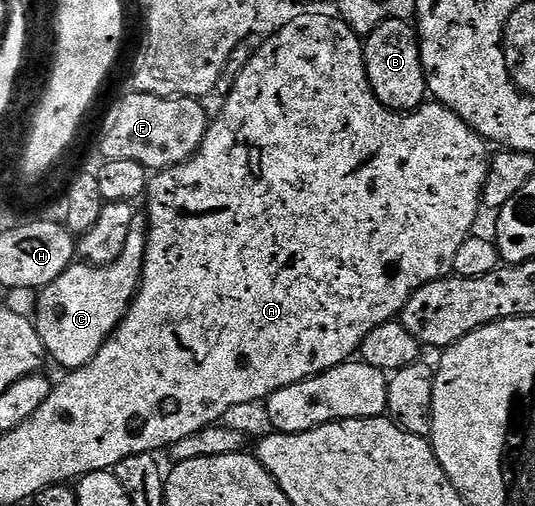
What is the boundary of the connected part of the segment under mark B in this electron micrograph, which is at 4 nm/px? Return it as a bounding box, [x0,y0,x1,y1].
[363,18,428,113]

